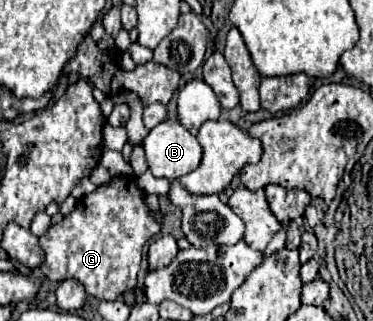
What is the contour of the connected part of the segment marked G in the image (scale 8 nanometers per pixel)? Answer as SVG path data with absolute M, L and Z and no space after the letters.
M114 176L106 184L98 186L92 194L78 200L76 208L62 218L58 224L50 224L48 232L40 236L40 246L46 252L46 260L40 266L42 274L54 282L64 282L68 278L74 278L84 284L86 294L94 296L98 300L116 300L126 290L132 290L136 286L136 274L140 270L142 260L142 248L144 244L160 232L160 222L154 218L154 212L146 204L146 192L138 188L136 176Z

